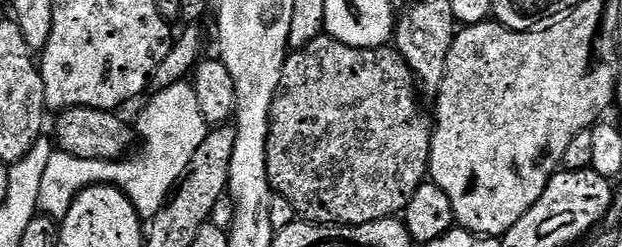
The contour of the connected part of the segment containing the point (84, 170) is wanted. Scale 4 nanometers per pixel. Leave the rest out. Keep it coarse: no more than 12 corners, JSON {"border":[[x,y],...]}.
{"border":[[193,84],[159,89],[139,157],[52,153],[40,209],[65,218],[89,185],[117,185],[157,218],[211,126]]}

